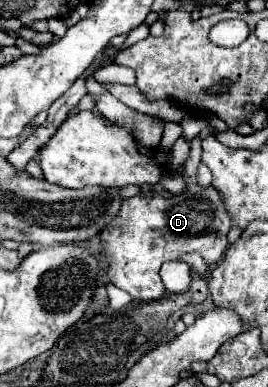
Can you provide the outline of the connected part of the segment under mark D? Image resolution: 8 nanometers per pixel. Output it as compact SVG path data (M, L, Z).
M195 178L187 180L189 190L173 198L161 198L157 192L153 198L133 196L121 204L119 214L101 230L103 254L107 258L109 282L139 302L151 302L165 296L165 288L159 278L159 268L167 260L179 260L181 254L197 250L207 264L217 264L229 242L227 232L231 218L223 208L219 192L213 188L201 188Z

